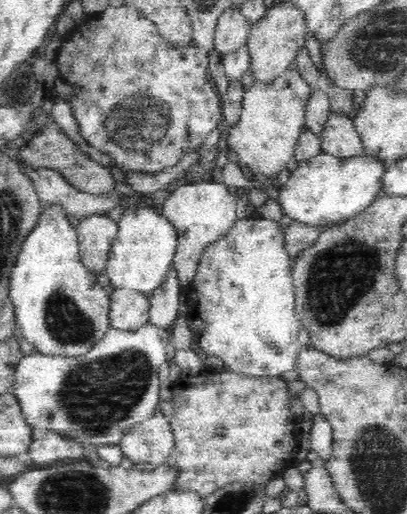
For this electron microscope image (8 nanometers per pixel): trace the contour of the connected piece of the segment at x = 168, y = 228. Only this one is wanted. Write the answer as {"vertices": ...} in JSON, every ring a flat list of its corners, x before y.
{"vertices":[[136,205,123,208,115,225,115,238,112,239,105,268,112,288,129,287,150,296,152,290,161,284,169,265,174,263,177,228,160,208]]}

